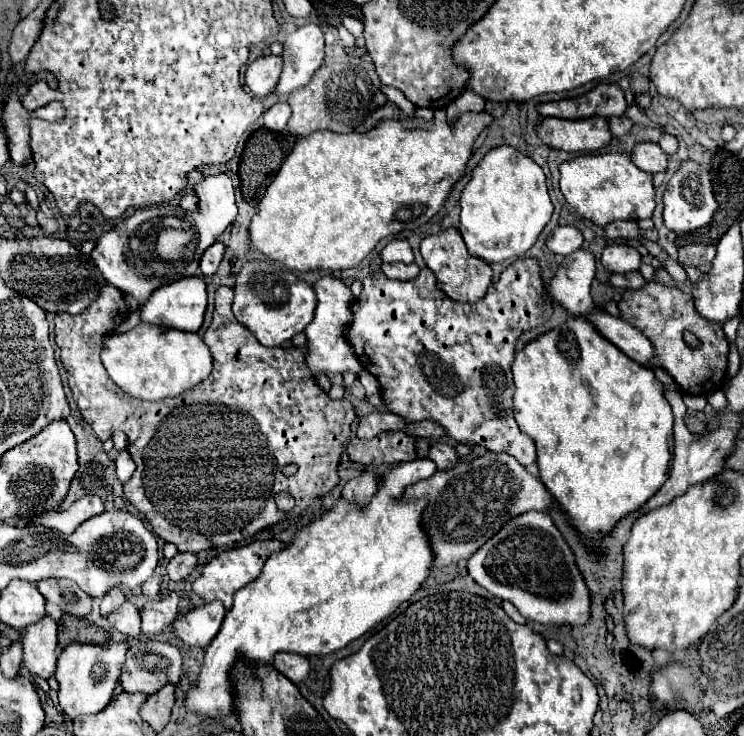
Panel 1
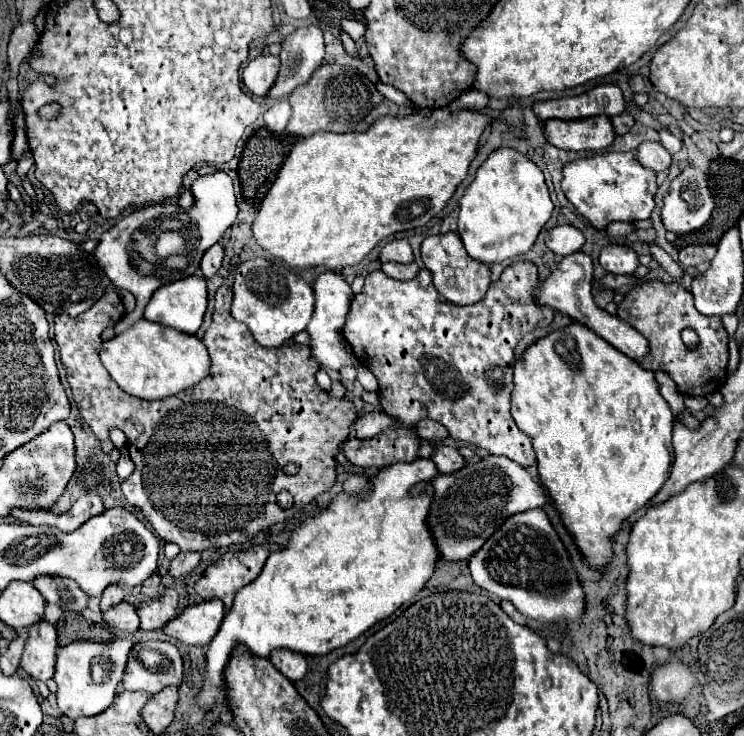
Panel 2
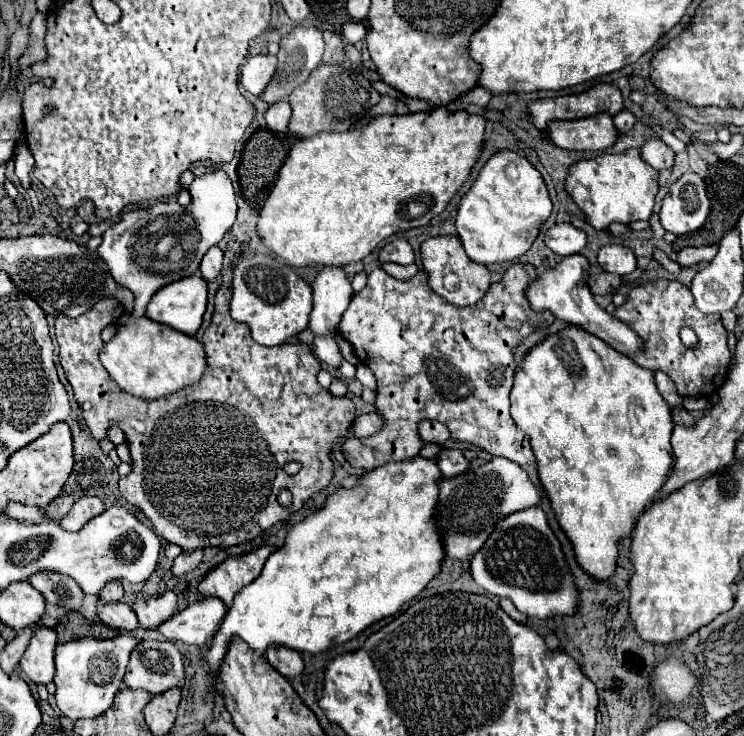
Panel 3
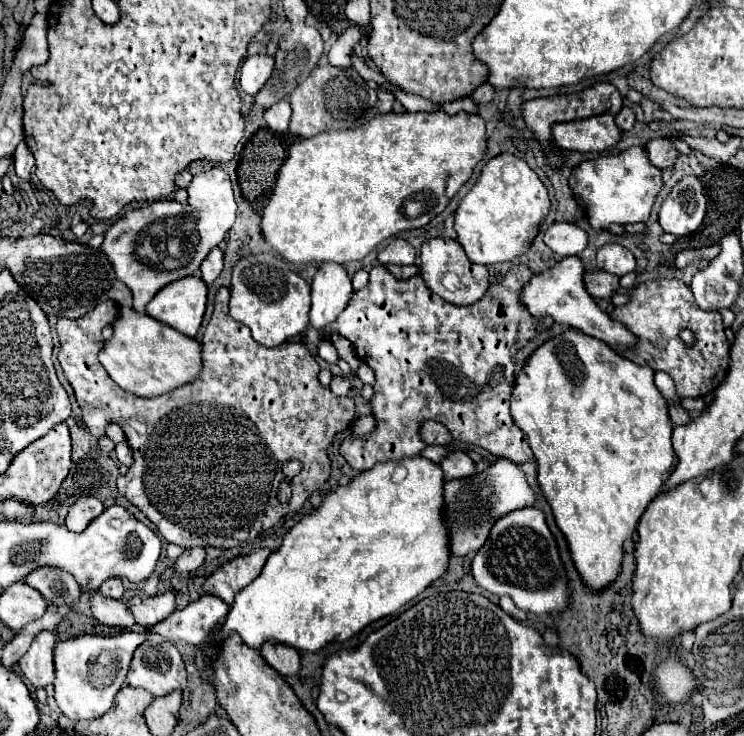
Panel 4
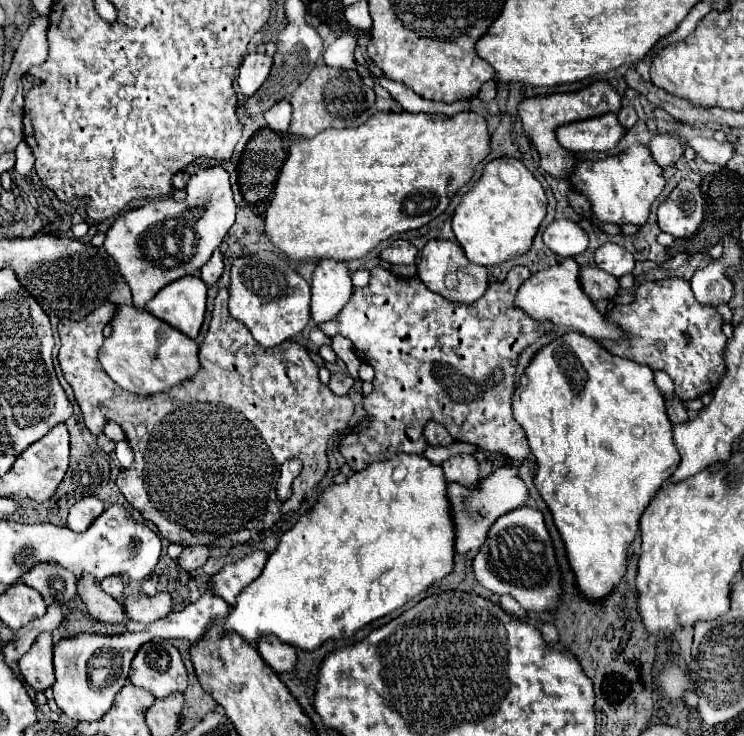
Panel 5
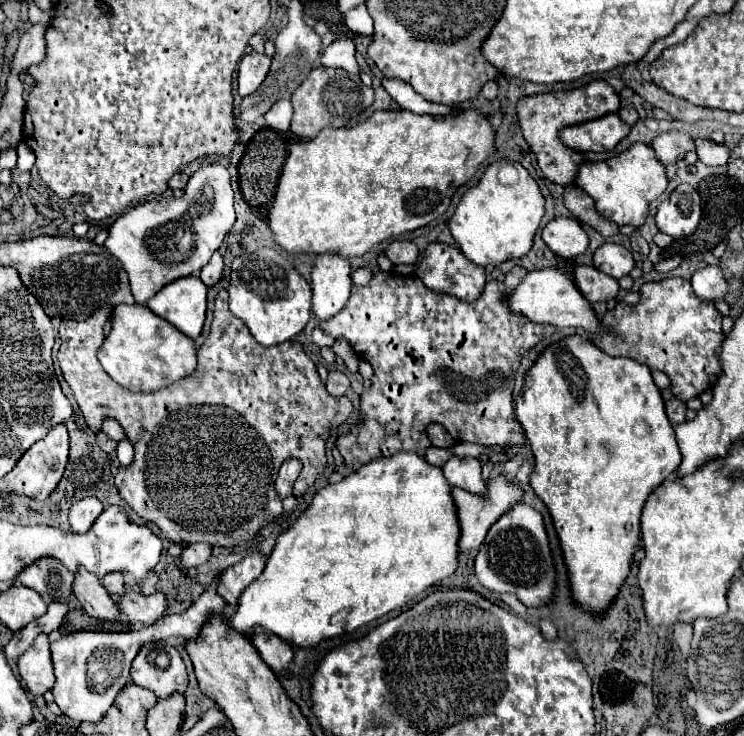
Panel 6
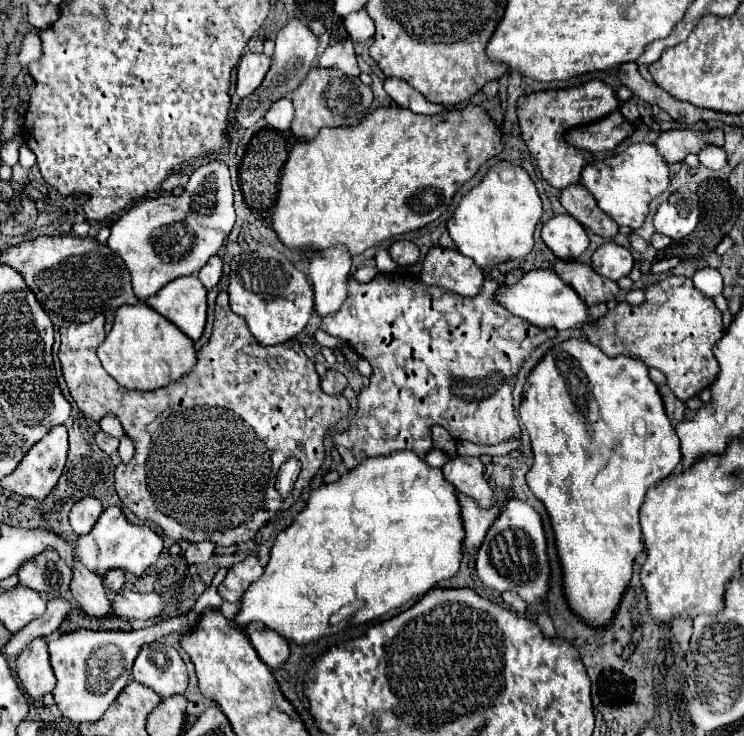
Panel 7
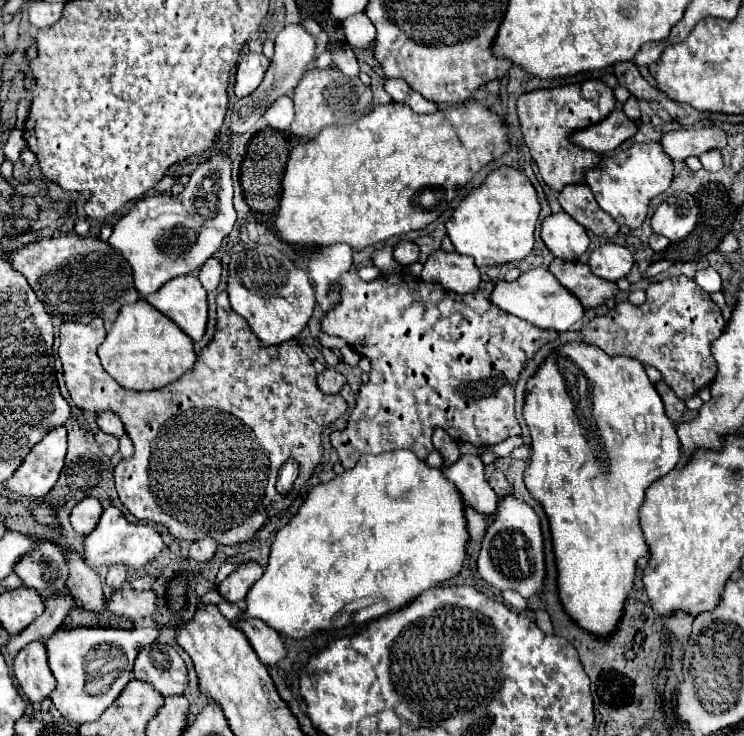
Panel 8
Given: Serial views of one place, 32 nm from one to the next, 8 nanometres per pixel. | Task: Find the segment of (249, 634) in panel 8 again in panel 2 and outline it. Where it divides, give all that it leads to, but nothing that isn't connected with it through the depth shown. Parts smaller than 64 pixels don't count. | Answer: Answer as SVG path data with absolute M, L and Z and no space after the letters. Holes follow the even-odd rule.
M272 652L270 662L276 666L276 670L280 670L292 682L302 680L308 672L306 658L302 654L296 654L296 652Z

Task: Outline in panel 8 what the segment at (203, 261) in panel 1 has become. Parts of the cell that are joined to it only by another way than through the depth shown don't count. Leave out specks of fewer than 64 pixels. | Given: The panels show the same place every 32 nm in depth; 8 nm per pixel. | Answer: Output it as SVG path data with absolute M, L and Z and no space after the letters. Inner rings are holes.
M210 258L210 260L204 264L204 268L200 268L198 278L200 278L202 286L204 286L208 292L216 290L218 282L220 282L220 272L222 272L222 264L220 264L218 258Z

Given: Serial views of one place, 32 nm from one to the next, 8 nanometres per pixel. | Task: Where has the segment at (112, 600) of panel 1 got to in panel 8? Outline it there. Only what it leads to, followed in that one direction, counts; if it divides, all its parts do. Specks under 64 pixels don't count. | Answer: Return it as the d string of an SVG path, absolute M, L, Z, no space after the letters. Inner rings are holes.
M124 566L110 568L110 570L108 570L108 576L106 576L106 584L108 584L112 590L118 590L118 588L122 588L122 584L126 582L126 574L128 574L128 568L124 568Z

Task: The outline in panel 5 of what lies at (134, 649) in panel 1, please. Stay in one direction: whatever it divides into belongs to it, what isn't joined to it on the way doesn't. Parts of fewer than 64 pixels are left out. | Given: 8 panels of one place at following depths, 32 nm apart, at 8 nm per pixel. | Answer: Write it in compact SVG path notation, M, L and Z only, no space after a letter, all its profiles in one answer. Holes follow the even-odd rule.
M146 642L140 646L132 660L128 680L152 692L156 698L170 696L172 692L184 692L188 678L180 652L164 642L164 672L162 672L162 642Z

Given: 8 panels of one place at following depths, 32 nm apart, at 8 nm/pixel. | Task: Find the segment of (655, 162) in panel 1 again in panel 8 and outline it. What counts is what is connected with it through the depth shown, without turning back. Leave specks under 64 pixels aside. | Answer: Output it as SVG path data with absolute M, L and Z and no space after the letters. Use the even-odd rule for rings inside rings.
M720 126L682 128L666 132L658 144L672 162L682 162L688 156L700 156L712 148L722 150L726 146L726 134Z

